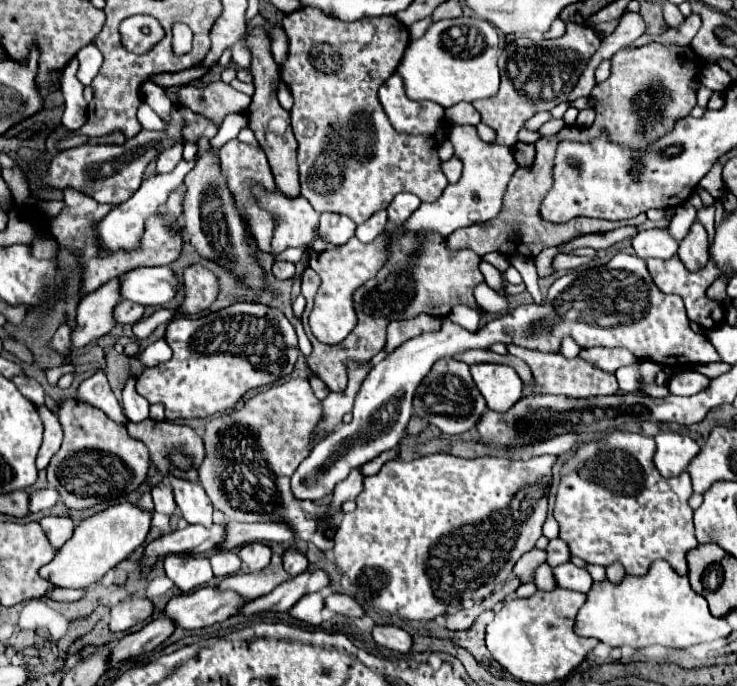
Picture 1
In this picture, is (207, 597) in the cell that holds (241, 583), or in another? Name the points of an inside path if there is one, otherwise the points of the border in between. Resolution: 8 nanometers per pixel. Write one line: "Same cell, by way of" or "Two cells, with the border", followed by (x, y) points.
Two cells, with the border (217, 587), (219, 590), (222, 591), (230, 590), (236, 592), (241, 598), (246, 598), (248, 601)

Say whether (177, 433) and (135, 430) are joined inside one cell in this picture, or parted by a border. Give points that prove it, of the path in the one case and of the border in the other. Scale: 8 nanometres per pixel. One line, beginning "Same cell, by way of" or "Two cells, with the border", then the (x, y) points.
Same cell, by way of (157, 437)

